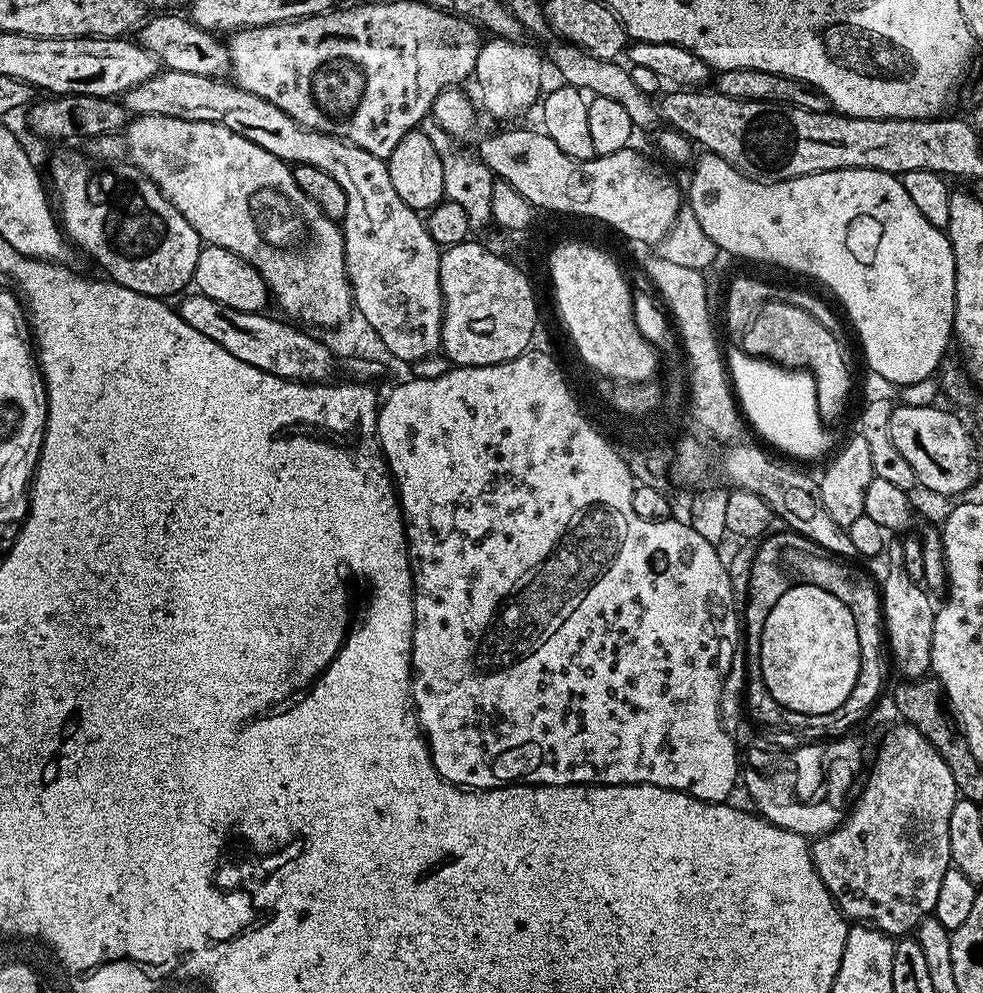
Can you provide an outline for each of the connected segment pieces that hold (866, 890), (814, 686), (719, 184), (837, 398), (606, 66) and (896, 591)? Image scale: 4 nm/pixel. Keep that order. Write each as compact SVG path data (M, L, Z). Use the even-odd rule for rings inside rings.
M896 722L893 728L888 728L884 732L884 737L880 740L880 749L876 752L876 757L871 757L870 767L867 769L868 781L864 784L864 789L860 792L860 797L856 800L856 805L851 805L850 811L840 821L837 828L824 835L815 837L811 841L812 861L816 867L816 873L822 878L826 890L836 901L837 908L844 913L849 921L861 924L870 924L880 932L886 932L893 938L907 937L915 933L922 921L931 917L936 910L938 902L938 889L942 886L942 878L946 870L952 867L952 855L950 854L950 814L954 811L958 799L958 793L954 786L954 778L950 774L950 769L946 767L946 762L942 762L942 754L922 738L922 734L913 724L907 722Z
M807 582L799 583L793 583L782 594L766 618L759 650L762 656L762 678L774 702L778 702L785 712L832 712L850 694L860 673L858 626L852 624L852 611L844 607L842 600L836 600L834 594Z
M704 154L698 160L686 194L692 198L690 206L702 228L721 253L729 252L744 260L765 260L825 284L848 311L860 335L867 367L897 386L924 380L937 371L936 363L953 335L954 250L947 231L920 215L899 175L873 168L839 168L793 180L765 182L741 172L721 156Z
M769 299L762 305L760 312L753 318L752 323L742 335L742 347L752 356L771 360L774 364L783 364L785 368L798 368L811 372L816 383L816 397L820 417L826 422L836 420L844 412L848 404L848 395L852 392L852 376L848 373L848 360L840 349L838 336L831 333L822 323L818 322L816 314L799 308L796 304L787 304L784 300Z
M556 42L549 52L546 52L547 59L554 67L560 71L560 80L565 84L573 84L575 88L583 90L592 96L601 96L602 98L614 98L616 102L622 102L630 114L633 125L637 129L652 128L655 129L656 123L661 123L662 116L658 111L656 104L649 93L638 90L634 86L634 78L627 67L623 68L622 63L616 60L603 60L599 56L593 56L591 52L584 51L579 45L569 42Z
M889 539L886 544L888 569L884 572L884 585L878 588L882 605L882 628L886 633L886 648L892 651L892 660L904 678L920 678L931 669L932 635L934 634L934 618L936 608L927 596L925 585L906 574L906 566L902 558L902 543L899 539Z

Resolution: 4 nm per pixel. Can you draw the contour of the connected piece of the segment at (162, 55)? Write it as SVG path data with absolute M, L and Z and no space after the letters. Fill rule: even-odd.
M156 14L156 17L145 19L138 29L138 42L160 59L167 70L182 70L190 74L224 78L231 73L232 63L228 45L215 32L200 28L187 15ZM172 15L172 16L168 16Z

